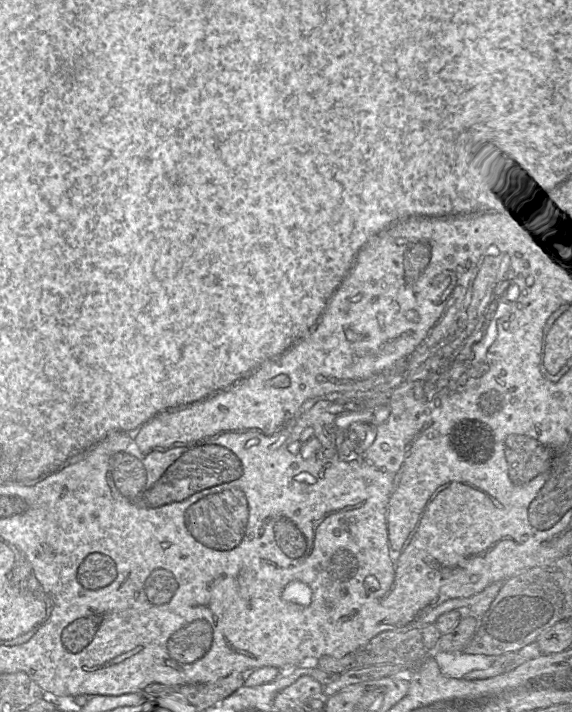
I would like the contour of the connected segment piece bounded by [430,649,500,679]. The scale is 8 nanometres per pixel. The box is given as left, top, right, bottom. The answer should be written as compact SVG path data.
M434 650L430 653L441 673L450 678L461 679L473 670L487 669L500 657L494 655L473 655L466 652L443 652Z

